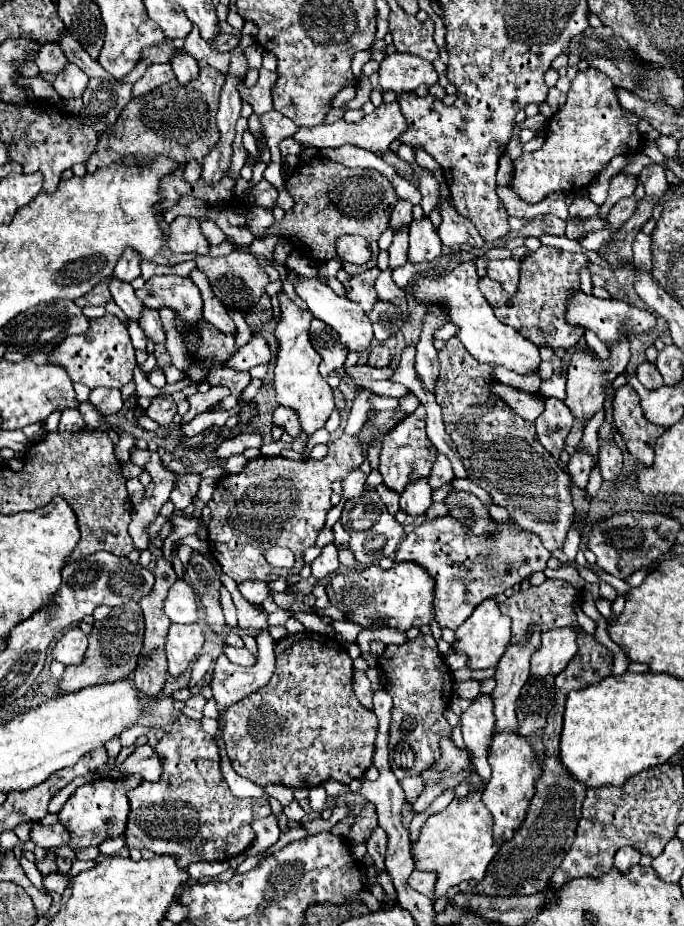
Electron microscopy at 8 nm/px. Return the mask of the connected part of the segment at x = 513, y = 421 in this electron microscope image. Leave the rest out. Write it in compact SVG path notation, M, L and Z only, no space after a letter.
M456 337L446 341L446 345L438 351L438 359L440 359L440 377L434 395L442 407L446 433L452 437L464 461L468 479L472 479L478 487L488 491L494 503L510 513L512 521L520 523L520 527L524 527L526 531L536 533L548 551L562 549L568 527L572 525L574 519L570 477L558 467L556 459L540 445L536 435L536 423L528 423L526 419L516 415L516 411L502 397L492 393L492 385L496 383L494 379L496 367L478 363Z

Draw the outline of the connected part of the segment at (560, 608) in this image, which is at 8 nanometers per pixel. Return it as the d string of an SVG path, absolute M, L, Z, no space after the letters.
M546 579L542 585L530 587L528 591L516 591L500 605L502 613L510 615L510 619L512 619L510 643L522 643L526 637L526 627L530 623L538 623L542 631L550 631L550 629L564 627L564 625L576 625L576 615L574 615L572 603L578 599L582 599L582 591L574 589L566 581L558 581L558 579Z

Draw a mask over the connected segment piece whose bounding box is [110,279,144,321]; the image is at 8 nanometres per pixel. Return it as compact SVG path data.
M110 279L110 293L112 293L112 299L116 301L116 305L126 313L126 317L130 321L140 319L140 315L144 311L144 303L134 295L134 289L130 283Z

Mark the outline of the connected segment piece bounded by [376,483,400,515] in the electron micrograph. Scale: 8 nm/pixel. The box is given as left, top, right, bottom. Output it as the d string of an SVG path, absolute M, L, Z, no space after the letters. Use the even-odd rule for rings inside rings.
M380 483L380 485L376 487L376 491L378 491L378 495L380 495L384 507L394 515L394 513L398 511L398 499L400 499L400 493L394 491L394 489L390 489L390 487L386 487L384 483Z

